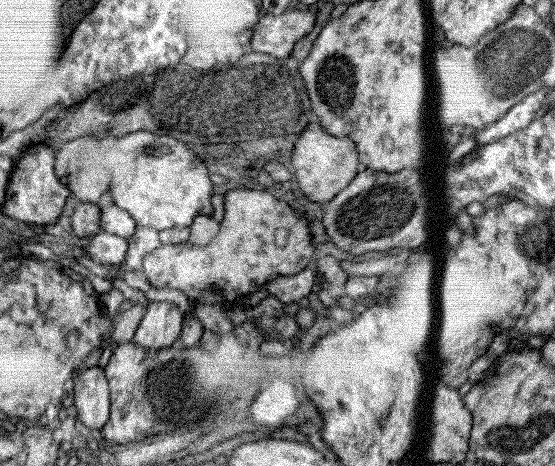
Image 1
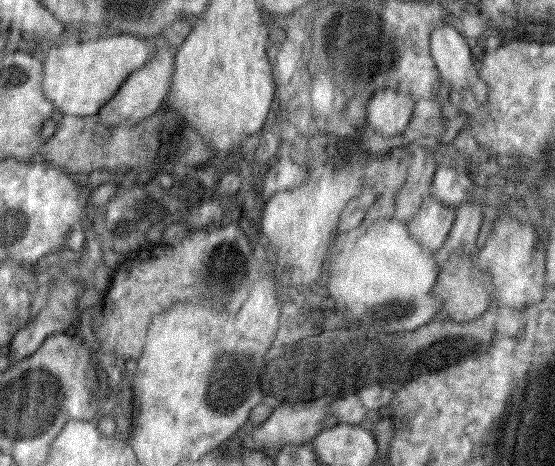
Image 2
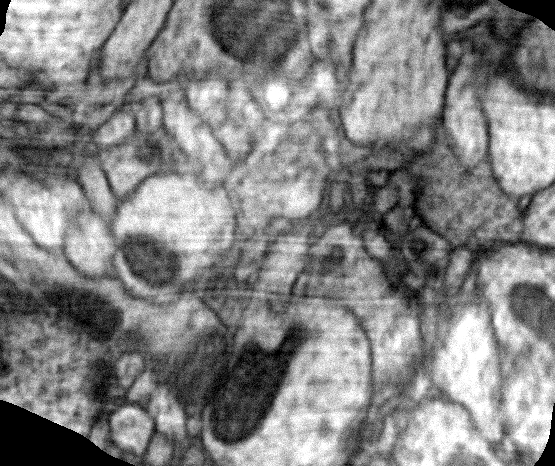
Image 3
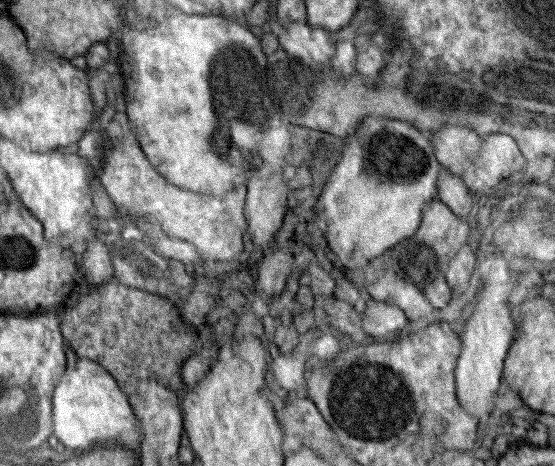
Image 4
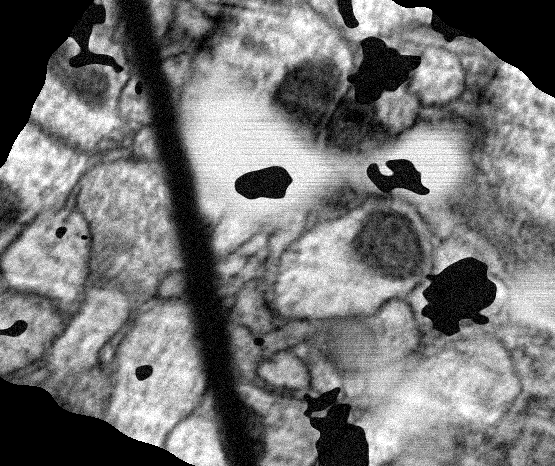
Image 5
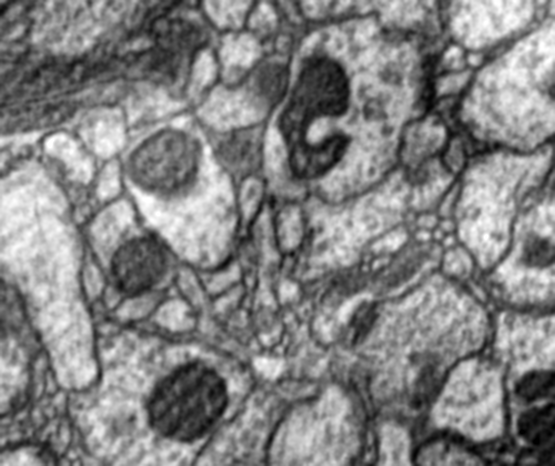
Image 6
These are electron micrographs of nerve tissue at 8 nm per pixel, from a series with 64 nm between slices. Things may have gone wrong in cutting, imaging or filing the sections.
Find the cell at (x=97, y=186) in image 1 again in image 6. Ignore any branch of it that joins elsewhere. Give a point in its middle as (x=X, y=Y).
(x=103, y=129)

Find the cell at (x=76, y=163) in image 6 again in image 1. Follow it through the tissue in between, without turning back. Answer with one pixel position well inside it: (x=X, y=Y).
(x=34, y=198)

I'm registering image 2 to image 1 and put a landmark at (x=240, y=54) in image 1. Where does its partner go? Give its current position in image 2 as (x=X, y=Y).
(x=329, y=407)

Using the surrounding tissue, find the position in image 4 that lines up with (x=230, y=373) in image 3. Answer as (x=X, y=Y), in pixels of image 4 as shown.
(x=262, y=95)

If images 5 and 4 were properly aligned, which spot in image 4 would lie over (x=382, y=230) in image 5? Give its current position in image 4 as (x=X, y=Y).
(x=376, y=151)

